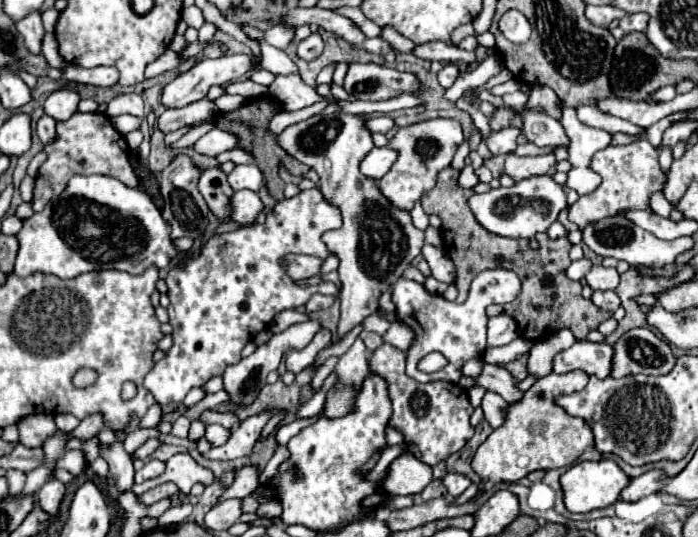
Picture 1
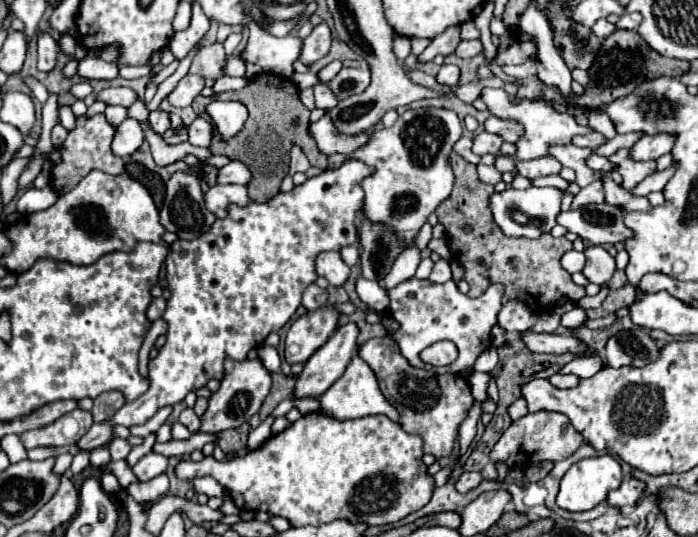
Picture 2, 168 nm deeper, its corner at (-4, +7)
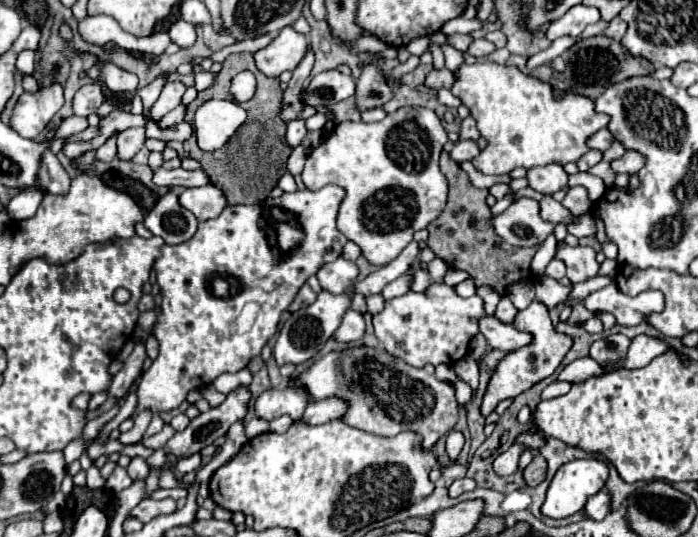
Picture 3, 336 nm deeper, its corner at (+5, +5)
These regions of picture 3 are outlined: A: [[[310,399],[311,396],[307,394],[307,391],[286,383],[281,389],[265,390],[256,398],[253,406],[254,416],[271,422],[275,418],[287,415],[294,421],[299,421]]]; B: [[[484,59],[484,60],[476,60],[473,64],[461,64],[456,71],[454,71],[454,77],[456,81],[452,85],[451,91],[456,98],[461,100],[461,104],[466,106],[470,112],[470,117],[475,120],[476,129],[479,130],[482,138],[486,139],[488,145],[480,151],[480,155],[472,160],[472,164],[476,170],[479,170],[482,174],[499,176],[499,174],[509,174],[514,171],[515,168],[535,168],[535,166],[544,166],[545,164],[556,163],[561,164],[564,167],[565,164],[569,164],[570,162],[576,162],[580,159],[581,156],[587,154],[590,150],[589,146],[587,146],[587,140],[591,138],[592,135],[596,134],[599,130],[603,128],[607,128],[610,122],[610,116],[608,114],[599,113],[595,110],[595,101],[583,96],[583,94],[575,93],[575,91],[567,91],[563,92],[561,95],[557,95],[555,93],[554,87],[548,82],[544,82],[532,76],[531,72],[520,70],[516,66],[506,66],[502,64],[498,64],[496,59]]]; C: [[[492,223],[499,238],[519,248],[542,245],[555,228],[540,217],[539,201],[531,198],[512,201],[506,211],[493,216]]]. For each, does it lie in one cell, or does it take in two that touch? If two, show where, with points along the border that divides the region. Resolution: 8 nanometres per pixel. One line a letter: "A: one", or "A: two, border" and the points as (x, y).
A: one
B: one
C: one

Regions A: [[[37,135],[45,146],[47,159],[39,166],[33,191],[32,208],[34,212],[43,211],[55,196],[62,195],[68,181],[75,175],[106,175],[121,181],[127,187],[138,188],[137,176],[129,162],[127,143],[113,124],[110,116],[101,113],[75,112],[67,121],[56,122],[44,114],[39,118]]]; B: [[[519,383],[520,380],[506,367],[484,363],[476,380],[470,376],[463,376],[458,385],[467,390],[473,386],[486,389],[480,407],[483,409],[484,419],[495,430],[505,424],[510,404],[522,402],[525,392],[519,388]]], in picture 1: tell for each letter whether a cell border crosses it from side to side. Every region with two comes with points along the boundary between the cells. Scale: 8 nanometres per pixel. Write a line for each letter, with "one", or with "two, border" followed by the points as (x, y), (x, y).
A: two, border (56, 122), (57, 137), (52, 142), (44, 145)
B: two, border (486, 390), (497, 392), (510, 403)

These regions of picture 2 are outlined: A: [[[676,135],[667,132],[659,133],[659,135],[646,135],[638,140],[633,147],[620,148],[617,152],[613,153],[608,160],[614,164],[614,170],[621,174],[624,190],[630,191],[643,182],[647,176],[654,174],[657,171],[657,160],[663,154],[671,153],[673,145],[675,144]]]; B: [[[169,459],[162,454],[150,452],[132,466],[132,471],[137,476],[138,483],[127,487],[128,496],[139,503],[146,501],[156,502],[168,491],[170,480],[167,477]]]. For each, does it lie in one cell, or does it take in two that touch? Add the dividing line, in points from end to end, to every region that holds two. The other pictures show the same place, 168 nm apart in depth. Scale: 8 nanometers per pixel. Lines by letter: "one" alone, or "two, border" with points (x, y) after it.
A: two, border (630, 149), (630, 156), (634, 159), (656, 160)
B: two, border (165, 473), (160, 473), (145, 481), (138, 481)

